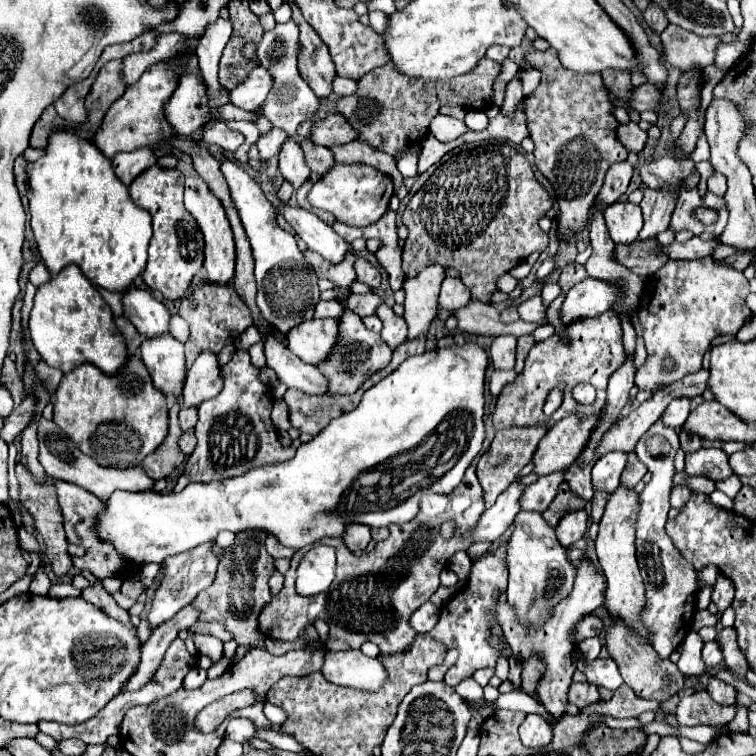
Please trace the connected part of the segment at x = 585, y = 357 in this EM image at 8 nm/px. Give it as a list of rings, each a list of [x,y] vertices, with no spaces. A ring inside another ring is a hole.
[[[608,310],[608,312],[604,312],[600,316],[594,316],[594,318],[588,318],[588,320],[574,320],[564,330],[566,330],[566,336],[568,336],[566,340],[568,342],[564,342],[558,332],[554,336],[542,340],[542,342],[536,342],[532,346],[528,358],[526,358],[524,370],[516,376],[516,380],[512,384],[506,384],[502,388],[502,392],[498,396],[498,402],[496,402],[496,408],[494,408],[494,414],[492,414],[494,430],[524,428],[524,426],[544,426],[544,428],[552,428],[564,416],[576,414],[580,420],[584,420],[584,418],[596,416],[600,412],[600,408],[606,402],[608,378],[626,360],[626,352],[624,352],[624,346],[622,346],[622,326],[620,326],[620,318],[616,316],[616,312]],[[578,382],[590,382],[596,388],[598,396],[596,396],[596,402],[594,404],[582,406],[582,404],[578,404],[570,396],[570,390]],[[558,384],[564,384],[562,406],[550,418],[546,418],[544,412],[542,412],[542,406],[544,406],[548,394]]]

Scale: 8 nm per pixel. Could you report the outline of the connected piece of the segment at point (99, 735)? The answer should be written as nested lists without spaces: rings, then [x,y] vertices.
[[[120,692],[114,700],[106,704],[102,712],[98,712],[92,720],[86,720],[84,724],[76,726],[64,726],[56,722],[38,722],[40,732],[52,736],[54,740],[64,738],[80,738],[84,744],[104,744],[108,736],[118,734],[120,722],[124,718],[124,712],[128,712],[129,692]]]

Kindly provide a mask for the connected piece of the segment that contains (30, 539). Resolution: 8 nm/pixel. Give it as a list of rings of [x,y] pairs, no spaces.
[[[20,526],[20,530],[18,530],[18,538],[20,538],[20,546],[22,546],[24,550],[28,550],[28,552],[34,552],[34,554],[38,554],[38,558],[40,558],[40,562],[42,562],[40,566],[44,566],[44,560],[42,560],[40,546],[38,546],[36,538],[24,530],[24,526]]]

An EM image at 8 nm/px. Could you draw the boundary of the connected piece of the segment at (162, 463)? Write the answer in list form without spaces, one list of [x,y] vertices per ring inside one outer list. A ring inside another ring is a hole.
[[[170,400],[170,428],[168,428],[168,436],[164,438],[164,442],[142,462],[146,474],[152,478],[152,480],[160,480],[160,478],[166,478],[170,476],[182,462],[184,462],[184,456],[178,448],[178,438],[182,434],[180,426],[178,426],[178,402],[176,400]]]

